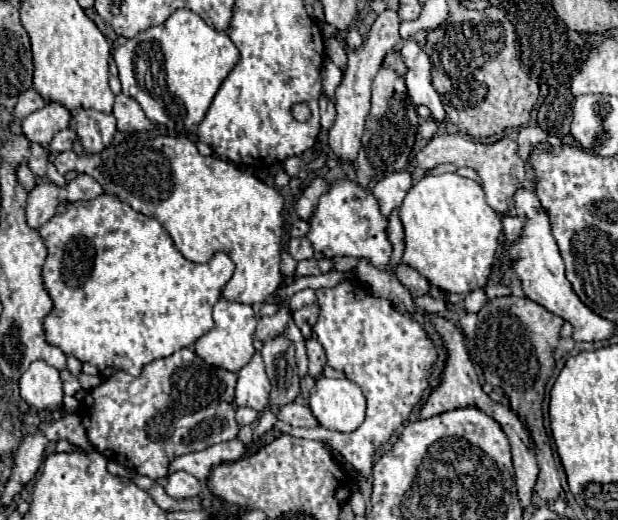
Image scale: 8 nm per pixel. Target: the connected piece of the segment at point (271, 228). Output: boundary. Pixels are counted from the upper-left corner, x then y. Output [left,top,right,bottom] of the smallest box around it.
[54,135,282,305]

